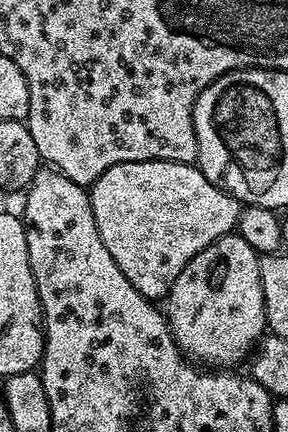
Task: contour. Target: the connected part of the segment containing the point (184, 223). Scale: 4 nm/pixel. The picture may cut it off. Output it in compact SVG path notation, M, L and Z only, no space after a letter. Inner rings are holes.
M166 160L119 162L115 166L111 166L111 170L107 170L92 184L88 189L88 194L91 210L95 214L95 226L99 226L99 238L103 238L103 246L107 246L111 258L115 258L115 266L119 266L119 270L123 270L127 282L131 282L131 286L135 286L135 290L139 290L139 294L143 294L154 302L164 301L168 297L175 278L179 278L179 274L183 274L183 266L187 266L187 262L191 262L191 258L195 258L195 254L199 254L199 250L211 246L211 242L230 235L236 229L243 207L241 201L234 198L230 192L225 192L218 184L207 182L207 178L203 178L203 174L196 164L180 164Z

